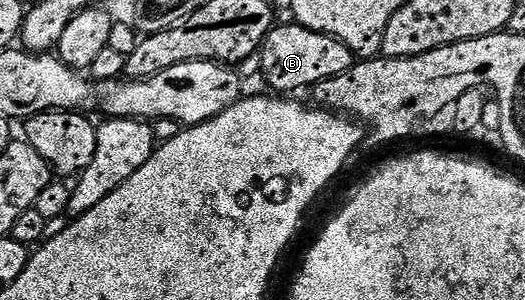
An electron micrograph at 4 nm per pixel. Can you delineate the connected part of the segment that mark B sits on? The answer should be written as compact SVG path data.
M296 23L278 24L265 37L265 44L259 50L261 73L270 85L270 90L289 95L292 89L305 89L318 85L320 81L343 75L355 64L355 54L338 37L319 31L311 31Z

